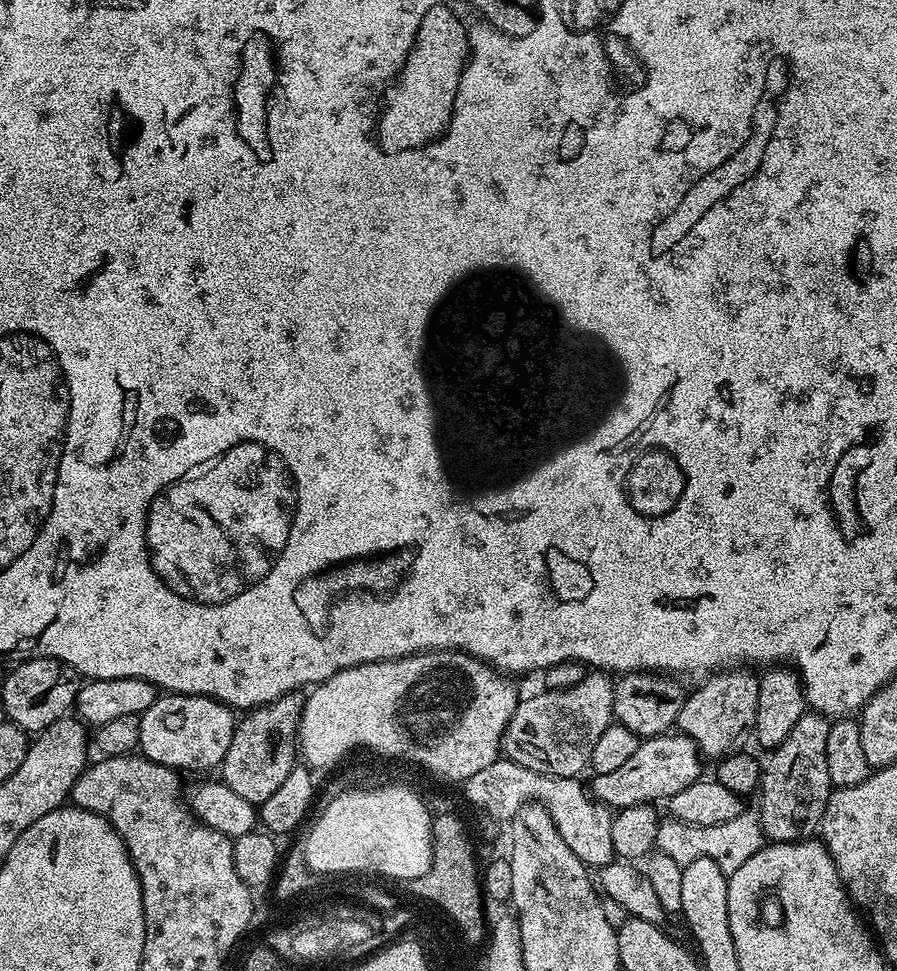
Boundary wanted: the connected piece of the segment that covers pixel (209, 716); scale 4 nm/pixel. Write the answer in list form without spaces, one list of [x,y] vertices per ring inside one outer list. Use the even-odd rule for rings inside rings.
[[[177,692],[157,695],[154,706],[140,716],[139,751],[148,760],[184,774],[219,769],[238,723],[232,716],[233,709],[209,696],[183,696]]]

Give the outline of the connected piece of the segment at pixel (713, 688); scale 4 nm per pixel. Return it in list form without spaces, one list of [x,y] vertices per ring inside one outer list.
[[[733,666],[721,671],[712,673],[703,681],[701,688],[696,688],[687,693],[682,710],[678,714],[675,727],[683,735],[689,736],[700,749],[701,757],[721,758],[734,755],[736,752],[743,752],[749,746],[754,736],[754,718],[758,714],[758,686],[759,679],[751,676],[749,669],[744,666]]]

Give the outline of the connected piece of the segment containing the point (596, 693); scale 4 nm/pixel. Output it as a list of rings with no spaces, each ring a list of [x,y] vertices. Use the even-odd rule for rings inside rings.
[[[592,670],[587,673],[586,676],[582,678],[577,685],[570,686],[568,689],[554,689],[552,691],[540,690],[537,696],[528,696],[519,701],[514,710],[514,714],[510,718],[510,722],[506,726],[504,731],[504,738],[502,741],[502,752],[507,759],[516,760],[518,766],[526,766],[530,770],[535,772],[541,772],[544,776],[575,776],[579,777],[581,775],[580,771],[583,768],[587,769],[592,762],[592,755],[594,754],[594,746],[598,746],[598,738],[602,738],[602,734],[606,729],[612,725],[614,722],[614,717],[612,715],[612,707],[614,706],[614,680],[611,675],[605,674],[600,670]]]

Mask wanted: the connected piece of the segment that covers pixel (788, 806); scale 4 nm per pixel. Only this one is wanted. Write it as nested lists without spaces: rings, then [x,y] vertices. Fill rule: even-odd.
[[[806,710],[802,718],[794,722],[794,730],[790,730],[784,741],[767,753],[768,761],[763,761],[758,787],[758,815],[760,825],[764,827],[765,837],[773,844],[794,844],[797,840],[807,840],[820,827],[826,802],[834,791],[830,782],[830,770],[826,766],[826,734],[830,734],[829,717],[822,715],[821,712]]]

